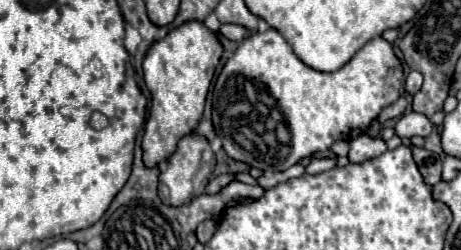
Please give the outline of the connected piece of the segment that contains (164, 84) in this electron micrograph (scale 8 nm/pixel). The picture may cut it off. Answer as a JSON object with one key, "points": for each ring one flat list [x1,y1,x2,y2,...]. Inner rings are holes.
{"points":[[187,22,175,30,171,30,161,42,155,42,145,60,143,60,143,78,145,84,151,92,151,110,149,110,149,118,145,124,145,134,143,134,143,164,147,168,159,166,161,162,165,162,165,158,169,158,169,154,173,154,173,150,177,148,177,142,183,136,189,136,197,130,197,124,203,116,203,106,205,106,205,98,215,74,215,66,219,64,223,54,223,48,217,40,217,36,205,28,205,24,201,22]]}

